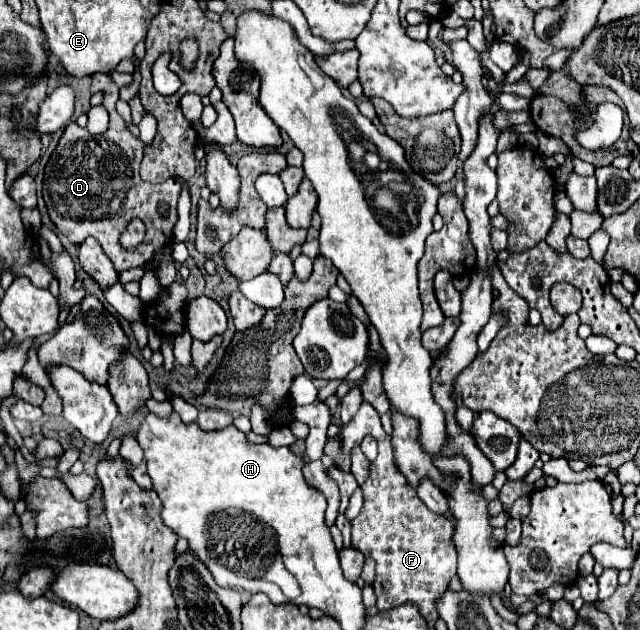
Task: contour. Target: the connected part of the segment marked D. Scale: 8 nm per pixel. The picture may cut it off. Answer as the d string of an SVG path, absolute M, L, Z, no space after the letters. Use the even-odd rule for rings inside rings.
M97 73L93 75L91 93L99 91L103 93L103 105L111 115L109 129L103 135L91 135L77 123L67 125L59 145L55 147L45 167L43 199L49 217L59 233L63 233L75 245L81 245L89 235L95 237L107 257L115 263L115 269L127 271L131 267L147 265L153 259L155 251L173 241L173 227L177 223L177 199L181 195L183 183L179 179L169 179L161 185L151 185L139 177L145 143L125 127L121 115L115 111L119 87L111 81L109 75ZM159 201L167 201L167 205L171 207L165 219L157 213ZM135 217L139 217L149 229L149 247L123 249L119 243L121 231L125 231L129 221Z

